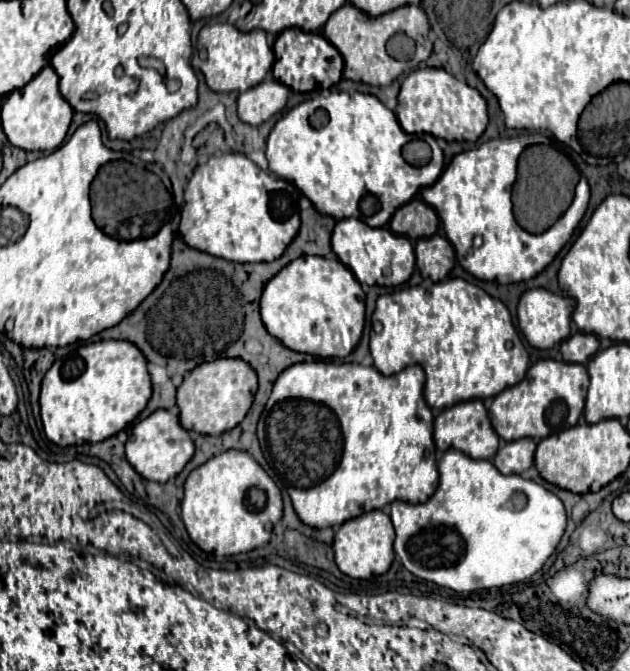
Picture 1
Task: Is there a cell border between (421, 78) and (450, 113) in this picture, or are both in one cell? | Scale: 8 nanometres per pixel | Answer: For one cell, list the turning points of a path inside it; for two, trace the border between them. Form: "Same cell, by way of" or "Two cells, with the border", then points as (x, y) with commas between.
Same cell, by way of (436, 78), (449, 109)

